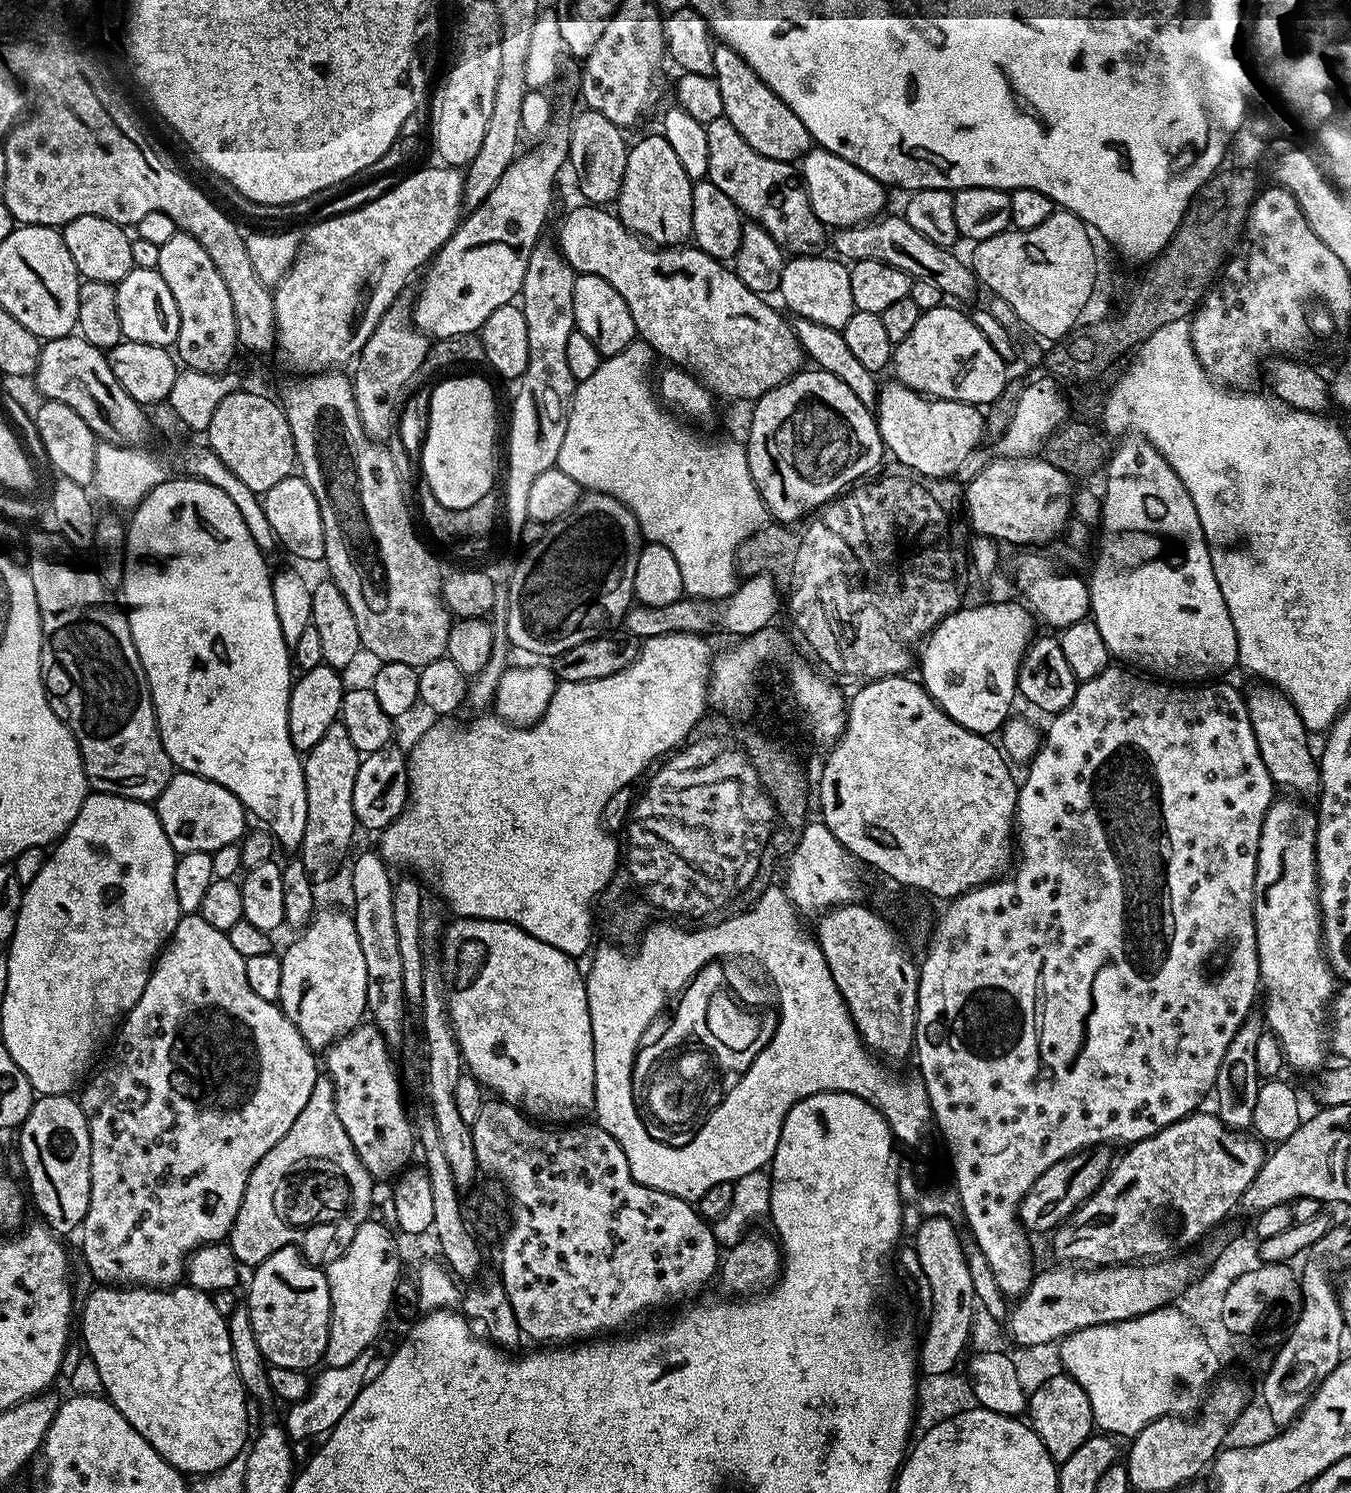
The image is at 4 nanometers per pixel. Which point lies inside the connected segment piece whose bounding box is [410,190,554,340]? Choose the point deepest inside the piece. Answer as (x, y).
(482, 266)

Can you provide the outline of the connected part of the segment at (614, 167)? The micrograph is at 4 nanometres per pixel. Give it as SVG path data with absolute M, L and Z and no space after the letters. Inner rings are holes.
M585 107L583 111L577 111L572 118L568 151L570 172L572 168L576 175L576 184L587 203L593 206L608 206L620 193L630 144L629 141L624 141L625 133L622 129L610 122L606 114L598 114L598 110L590 107Z

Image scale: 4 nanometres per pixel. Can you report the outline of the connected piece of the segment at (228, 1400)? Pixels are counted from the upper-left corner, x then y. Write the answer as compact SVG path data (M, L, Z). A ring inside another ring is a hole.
M191 1286L96 1287L100 1288L94 1289L84 1304L80 1332L84 1335L83 1351L97 1367L103 1395L154 1446L156 1453L182 1474L218 1471L241 1455L250 1440L250 1400L234 1366L227 1319L214 1306L212 1296Z

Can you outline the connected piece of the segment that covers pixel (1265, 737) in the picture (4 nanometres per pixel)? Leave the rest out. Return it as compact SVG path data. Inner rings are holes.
M1257 685L1248 694L1246 703L1251 728L1254 730L1255 741L1270 774L1273 785L1290 791L1291 795L1308 798L1315 797L1320 790L1320 770L1315 753L1310 748L1310 734L1287 695L1271 685Z

